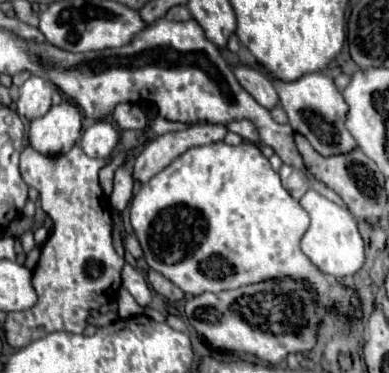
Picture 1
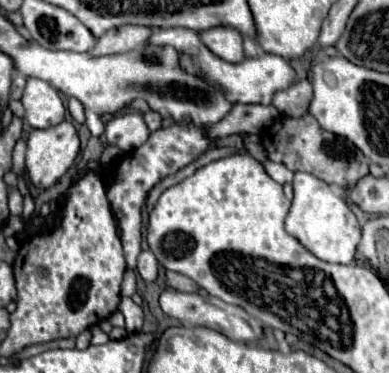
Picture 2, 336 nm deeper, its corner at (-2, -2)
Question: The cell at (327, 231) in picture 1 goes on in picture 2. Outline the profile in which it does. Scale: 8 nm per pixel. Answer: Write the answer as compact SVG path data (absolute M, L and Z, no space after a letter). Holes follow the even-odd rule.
M295 173L293 191L295 197L291 201L291 209L285 219L285 231L293 235L315 257L327 263L343 263L343 265L351 263L355 257L355 247L361 239L361 227L357 223L357 217L349 209L353 201L349 198L347 187L343 189L335 183L333 185L323 183L311 173Z

